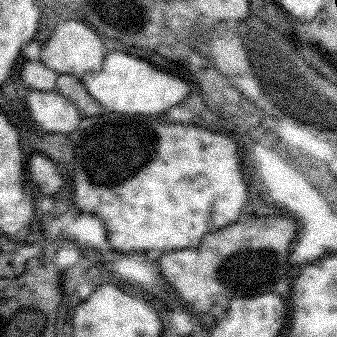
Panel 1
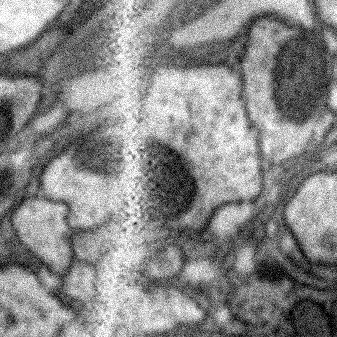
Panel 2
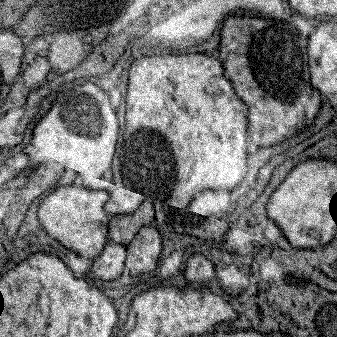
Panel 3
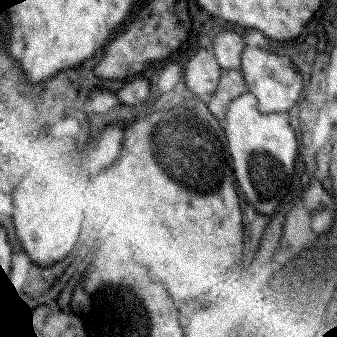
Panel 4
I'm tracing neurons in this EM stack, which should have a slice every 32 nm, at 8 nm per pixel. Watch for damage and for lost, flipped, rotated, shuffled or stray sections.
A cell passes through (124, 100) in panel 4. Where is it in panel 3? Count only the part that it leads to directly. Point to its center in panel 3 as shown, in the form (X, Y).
(200, 269)

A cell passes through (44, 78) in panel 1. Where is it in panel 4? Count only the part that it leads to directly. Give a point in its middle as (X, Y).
(227, 45)

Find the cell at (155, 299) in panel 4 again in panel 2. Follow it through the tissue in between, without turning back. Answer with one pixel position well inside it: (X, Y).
(289, 75)

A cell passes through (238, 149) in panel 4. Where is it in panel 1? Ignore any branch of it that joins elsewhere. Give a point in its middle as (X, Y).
(127, 86)

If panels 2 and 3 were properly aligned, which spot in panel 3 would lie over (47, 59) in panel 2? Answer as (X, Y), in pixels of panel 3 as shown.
(28, 11)

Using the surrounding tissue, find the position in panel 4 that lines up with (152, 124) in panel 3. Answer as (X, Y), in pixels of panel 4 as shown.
(211, 199)

